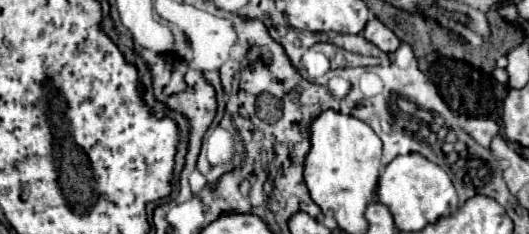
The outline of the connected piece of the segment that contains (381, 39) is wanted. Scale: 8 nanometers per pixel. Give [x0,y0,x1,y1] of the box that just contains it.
[362,17,400,53]

